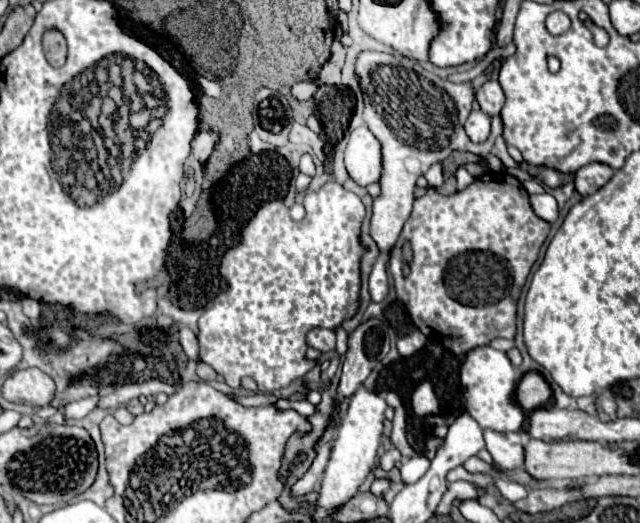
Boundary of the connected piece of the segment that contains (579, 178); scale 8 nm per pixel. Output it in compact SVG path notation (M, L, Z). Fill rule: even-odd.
M588 164L584 168L580 168L576 174L574 174L574 184L576 184L576 190L580 196L590 196L594 194L598 188L602 188L610 178L612 178L614 170L606 164Z

